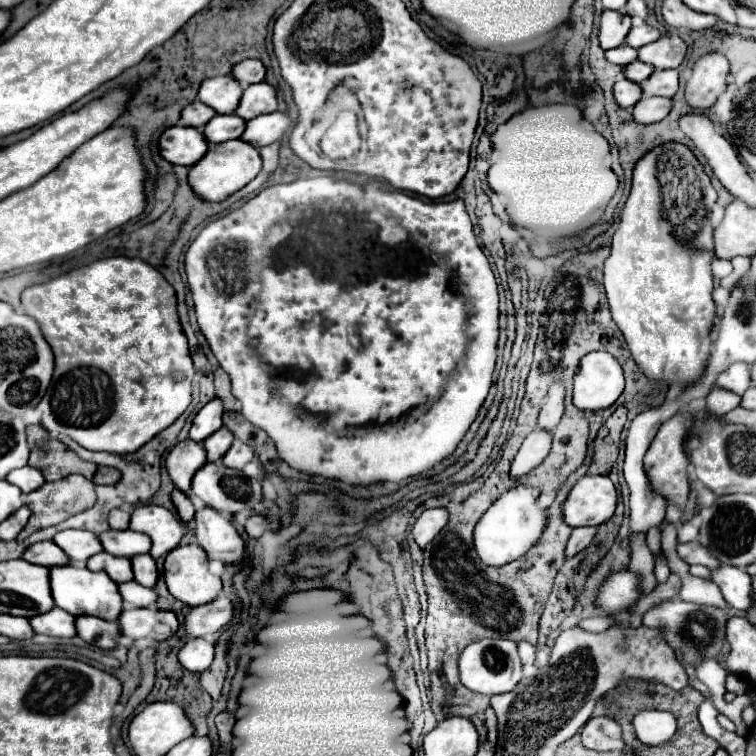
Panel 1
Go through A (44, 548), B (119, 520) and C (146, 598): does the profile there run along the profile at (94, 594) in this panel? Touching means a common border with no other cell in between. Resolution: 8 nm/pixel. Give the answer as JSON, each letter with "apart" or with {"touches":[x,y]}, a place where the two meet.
{"A":{"touches":[60,566]},"B":"apart","C":{"touches":[120,593]}}

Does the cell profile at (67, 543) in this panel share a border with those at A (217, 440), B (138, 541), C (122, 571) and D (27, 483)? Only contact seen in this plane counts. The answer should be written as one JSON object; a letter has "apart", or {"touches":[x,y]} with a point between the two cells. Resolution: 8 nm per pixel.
{"A":"apart","B":{"touches":[100,542]},"C":{"touches":[93,555]},"D":"apart"}

